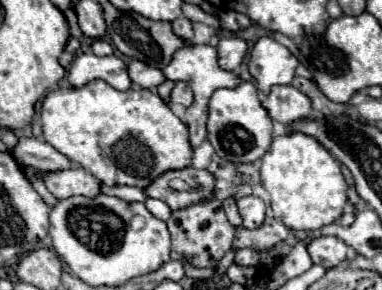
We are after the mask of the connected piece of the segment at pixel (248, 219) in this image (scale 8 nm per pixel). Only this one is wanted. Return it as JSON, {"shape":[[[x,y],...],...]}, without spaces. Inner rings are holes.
{"shape":[[[244,196],[238,200],[238,212],[244,228],[258,228],[266,216],[266,204],[258,196]]]}

